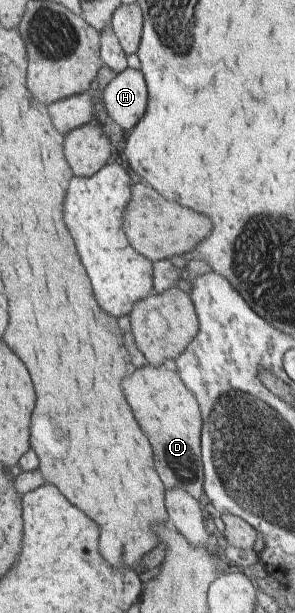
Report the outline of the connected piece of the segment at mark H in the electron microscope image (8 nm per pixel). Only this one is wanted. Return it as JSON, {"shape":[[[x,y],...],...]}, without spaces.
{"shape":[[[126,68],[117,73],[103,90],[102,101],[104,103],[100,106],[100,116],[108,116],[123,130],[130,131],[144,117],[148,107],[148,87],[141,70]]]}

